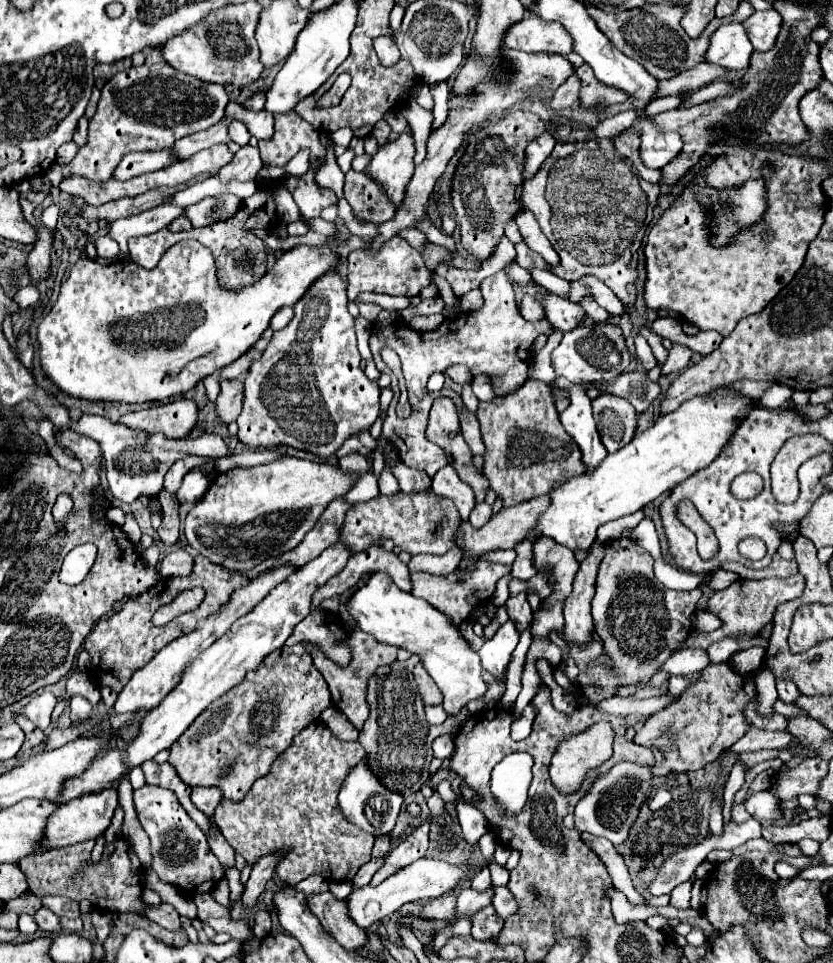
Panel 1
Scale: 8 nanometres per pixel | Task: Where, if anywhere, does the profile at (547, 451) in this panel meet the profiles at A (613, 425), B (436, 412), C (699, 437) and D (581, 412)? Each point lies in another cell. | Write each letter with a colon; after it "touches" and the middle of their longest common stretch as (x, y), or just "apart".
A: apart
B: touches (486, 478)
C: touches (565, 481)
D: touches (574, 440)

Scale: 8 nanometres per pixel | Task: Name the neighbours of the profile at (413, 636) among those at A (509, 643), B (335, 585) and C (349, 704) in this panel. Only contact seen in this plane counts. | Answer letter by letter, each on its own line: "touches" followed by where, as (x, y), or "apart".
A: touches (480, 660)
B: touches (392, 581)
C: touches (377, 639)

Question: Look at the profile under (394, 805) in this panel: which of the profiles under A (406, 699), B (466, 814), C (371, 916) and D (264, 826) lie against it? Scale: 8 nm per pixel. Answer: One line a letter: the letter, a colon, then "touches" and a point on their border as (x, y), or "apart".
A: touches (381, 780)
B: apart
C: apart
D: touches (341, 808)

